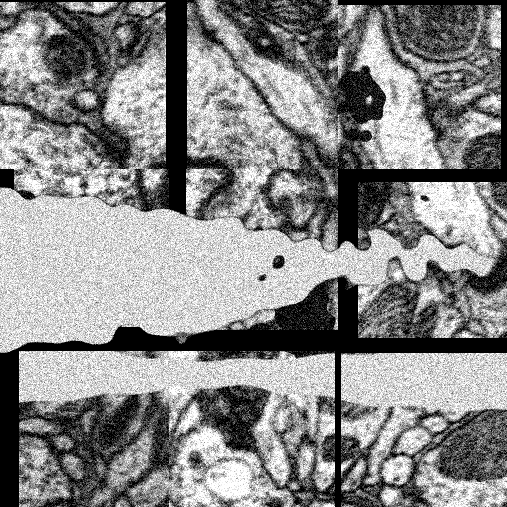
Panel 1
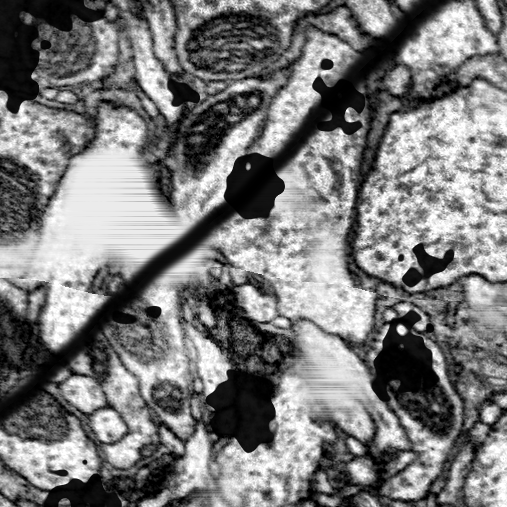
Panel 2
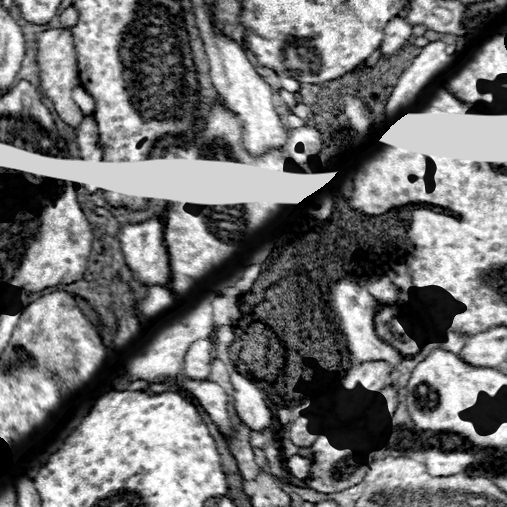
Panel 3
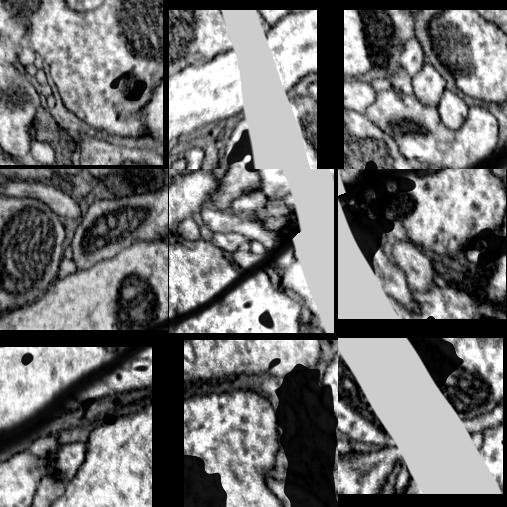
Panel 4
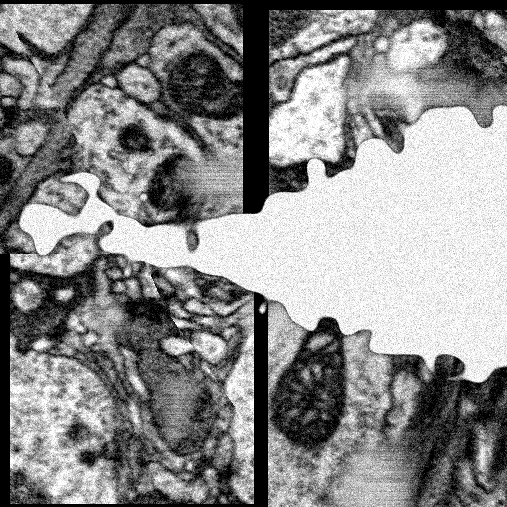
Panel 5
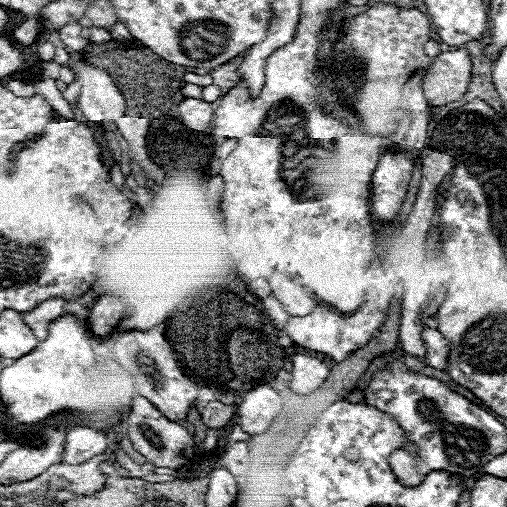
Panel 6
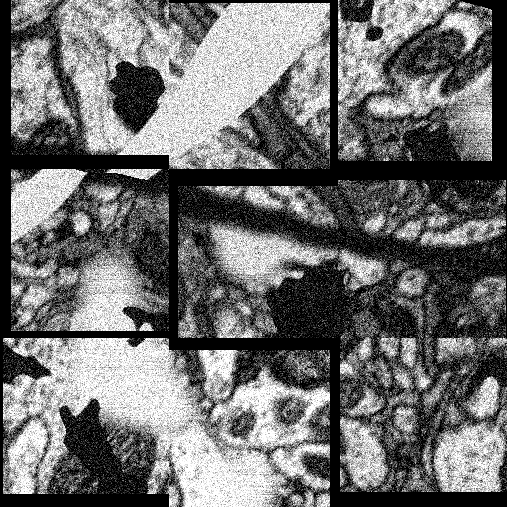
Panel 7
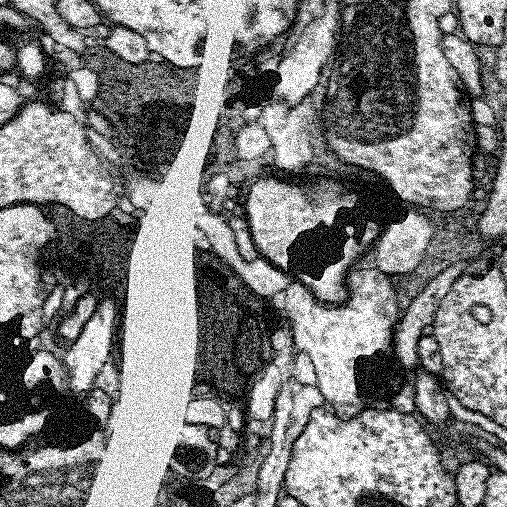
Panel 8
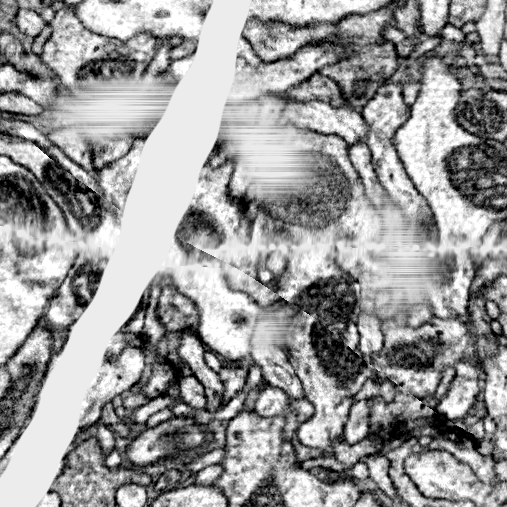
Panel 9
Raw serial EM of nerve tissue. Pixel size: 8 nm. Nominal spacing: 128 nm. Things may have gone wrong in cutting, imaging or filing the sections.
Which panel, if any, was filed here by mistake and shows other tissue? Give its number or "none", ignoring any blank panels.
9

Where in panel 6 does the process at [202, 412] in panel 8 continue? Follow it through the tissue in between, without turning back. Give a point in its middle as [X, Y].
[216, 416]

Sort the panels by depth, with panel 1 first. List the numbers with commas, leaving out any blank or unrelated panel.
1, 2, 4, 7, 5, 6, 3, 8

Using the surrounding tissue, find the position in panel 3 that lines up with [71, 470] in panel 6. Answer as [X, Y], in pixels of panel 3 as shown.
[448, 475]

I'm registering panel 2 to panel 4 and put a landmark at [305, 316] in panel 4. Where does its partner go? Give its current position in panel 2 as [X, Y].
[325, 328]

